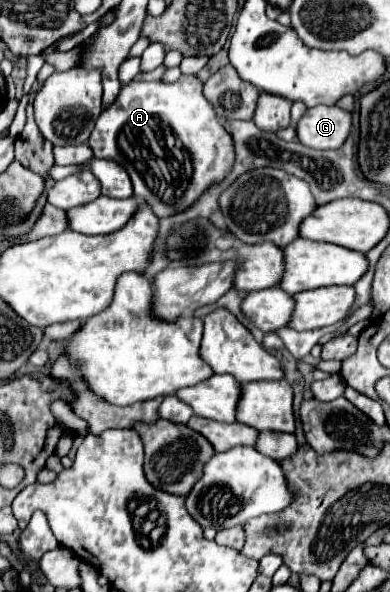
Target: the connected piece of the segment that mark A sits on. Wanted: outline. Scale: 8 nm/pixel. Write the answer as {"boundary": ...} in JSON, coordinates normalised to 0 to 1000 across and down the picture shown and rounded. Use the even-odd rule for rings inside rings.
{"boundary":[[[464,127],[449,140],[403,137],[331,137],[310,147],[305,164],[249,201],[249,211],[228,231],[228,248],[244,265],[300,272],[331,292],[346,329],[372,340],[403,367],[444,367],[479,356],[521,326],[546,313],[562,313],[597,285],[608,258],[597,231],[562,208],[546,177],[521,160],[521,137],[500,127]],[[428,225],[449,228],[464,245],[433,245]]]}

